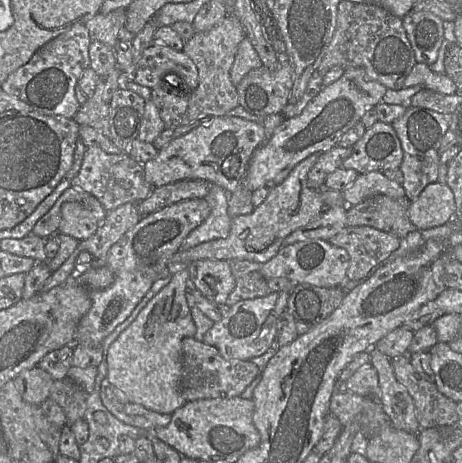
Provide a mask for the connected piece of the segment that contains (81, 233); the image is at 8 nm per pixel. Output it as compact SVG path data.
M66 202L62 205L59 233L82 241L92 237L98 230L99 224L91 212L79 203Z

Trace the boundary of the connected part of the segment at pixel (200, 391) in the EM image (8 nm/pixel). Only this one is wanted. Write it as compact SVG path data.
M194 337L182 341L181 393L186 402L241 396L242 392L261 373L259 367L250 360L227 360L214 346L198 341Z

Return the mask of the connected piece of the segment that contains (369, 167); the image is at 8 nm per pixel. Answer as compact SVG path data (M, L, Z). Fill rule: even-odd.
M377 121L370 128L366 129L364 135L352 146L352 154L343 161L342 168L354 169L359 174L400 168L403 161L403 149L400 139L392 124Z

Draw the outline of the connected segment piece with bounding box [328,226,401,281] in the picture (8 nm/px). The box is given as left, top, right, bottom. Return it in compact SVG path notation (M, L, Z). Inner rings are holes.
M347 226L328 241L334 246L344 248L348 252L350 265L347 269L347 279L363 281L369 277L372 269L377 269L400 246L401 239L370 226Z

